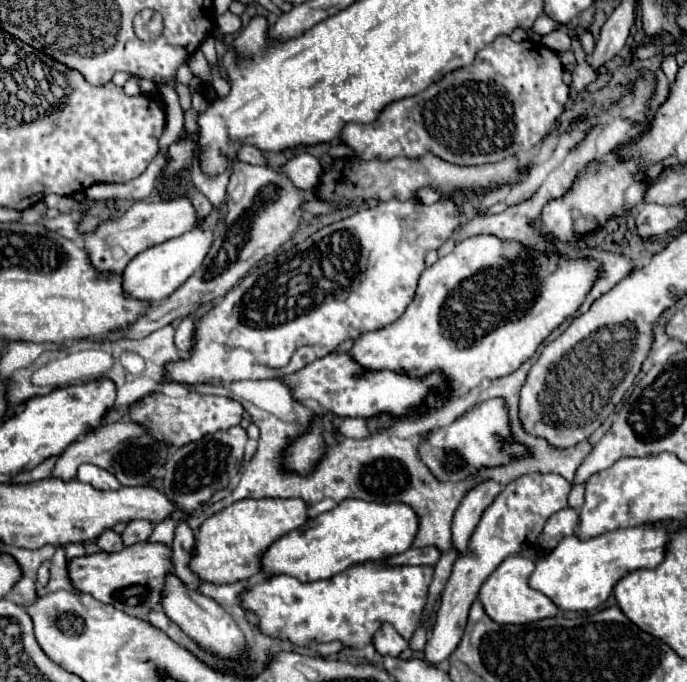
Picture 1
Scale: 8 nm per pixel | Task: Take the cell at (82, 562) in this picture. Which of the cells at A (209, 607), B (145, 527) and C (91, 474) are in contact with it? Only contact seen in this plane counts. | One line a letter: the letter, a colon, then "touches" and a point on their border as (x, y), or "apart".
A: touches (162, 589)
B: touches (136, 543)
C: apart

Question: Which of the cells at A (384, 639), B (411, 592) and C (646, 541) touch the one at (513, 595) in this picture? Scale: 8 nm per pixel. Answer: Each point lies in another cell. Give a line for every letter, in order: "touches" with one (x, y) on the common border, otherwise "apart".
A: apart
B: apart
C: touches (537, 589)

